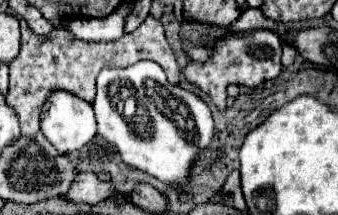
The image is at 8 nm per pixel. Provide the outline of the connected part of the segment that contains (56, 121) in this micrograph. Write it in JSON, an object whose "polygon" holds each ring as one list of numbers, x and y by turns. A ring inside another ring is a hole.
{"polygon":[[55,92,43,106,41,130,59,152,79,150,97,134,93,104,69,92]]}

